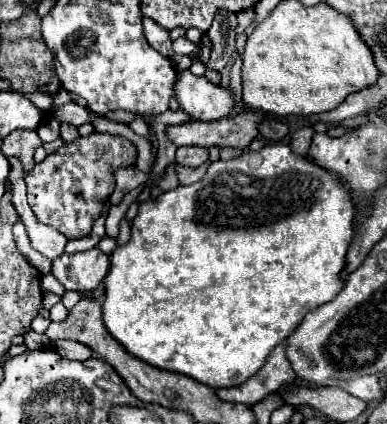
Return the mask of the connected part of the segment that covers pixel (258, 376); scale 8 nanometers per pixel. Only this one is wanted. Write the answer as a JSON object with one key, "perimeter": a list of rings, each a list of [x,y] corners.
{"perimeter":[[[282,342],[272,352],[270,360],[266,360],[266,364],[246,384],[240,384],[238,388],[220,388],[216,390],[216,394],[226,402],[240,402],[246,406],[254,406],[260,400],[264,400],[268,394],[276,392],[280,386],[292,384],[296,376],[284,358],[286,356],[284,348],[286,344]]]}

